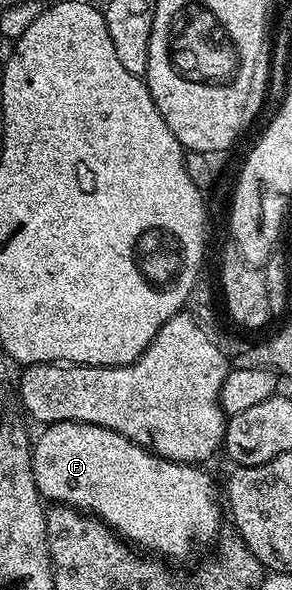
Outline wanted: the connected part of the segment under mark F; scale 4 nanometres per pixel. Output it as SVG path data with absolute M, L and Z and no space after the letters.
M63 421L62 423L48 424L42 431L45 432L43 432L38 439L36 436L36 438L32 440L33 476L35 477L35 485L39 489L42 500L48 501L53 505L74 507L77 511L84 511L87 515L95 515L98 519L102 519L106 525L112 527L122 539L128 541L134 548L140 549L150 556L160 557L165 561L170 561L169 559L189 559L200 547L207 546L209 542L210 546L210 544L218 538L219 532L222 530L220 527L221 511L223 515L223 503L219 498L219 487L213 484L213 479L205 472L206 468L204 466L194 465L192 463L176 463L170 459L164 459L148 451L146 447L141 447L135 441L131 441L111 429L100 427L99 425L91 425L90 423Z

